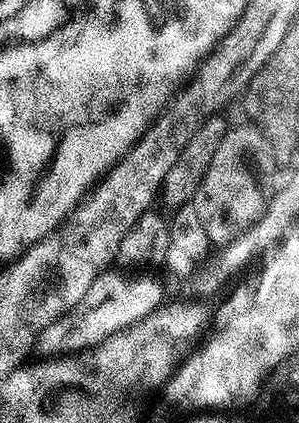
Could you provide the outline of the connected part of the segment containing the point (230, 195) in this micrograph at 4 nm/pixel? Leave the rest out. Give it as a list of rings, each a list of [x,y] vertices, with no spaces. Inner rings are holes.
[[[244,124],[238,125],[237,130],[229,129],[225,133],[224,139],[218,144],[218,152],[214,152],[214,160],[210,160],[194,196],[190,199],[192,213],[200,221],[209,243],[216,248],[238,240],[242,232],[249,230],[264,215],[266,194],[264,198],[260,191],[260,182],[252,171],[249,136],[250,131]]]

